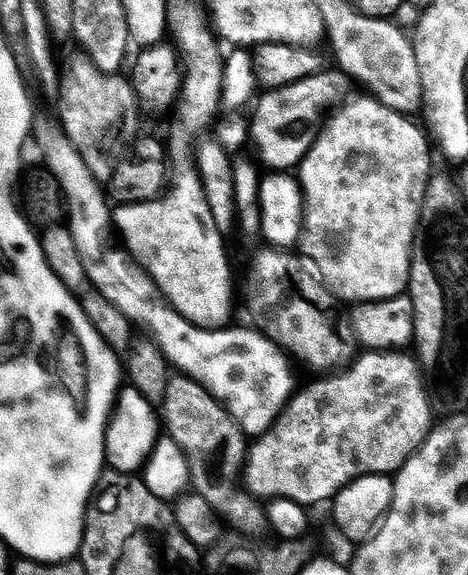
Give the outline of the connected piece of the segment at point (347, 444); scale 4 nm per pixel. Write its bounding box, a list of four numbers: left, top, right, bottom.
[244,351,435,506]

